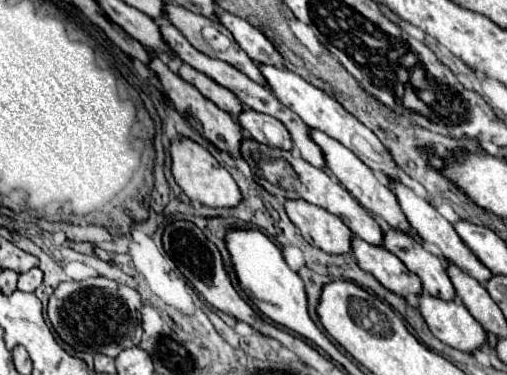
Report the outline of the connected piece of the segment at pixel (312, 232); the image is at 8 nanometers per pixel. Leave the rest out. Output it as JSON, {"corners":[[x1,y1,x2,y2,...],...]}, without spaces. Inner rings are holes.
{"corners":[[287,199,285,201,285,211,287,211,289,219,293,221,293,225,301,231,301,235,307,243,311,243,311,245,315,245,323,251,329,251,333,255,339,255,341,251,349,253,349,235,351,235,351,231,337,215,333,215,333,213,313,205,313,203,307,203,303,199]]}

